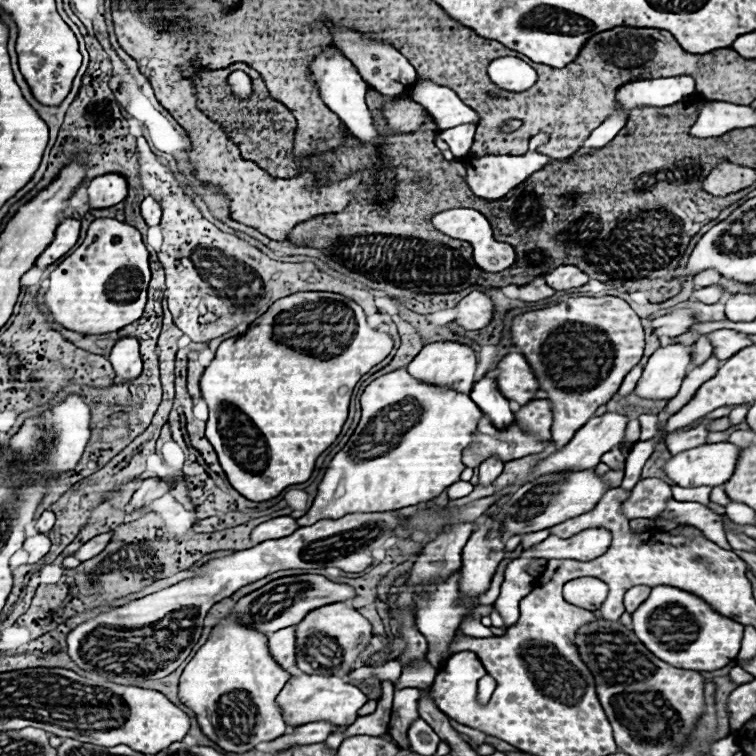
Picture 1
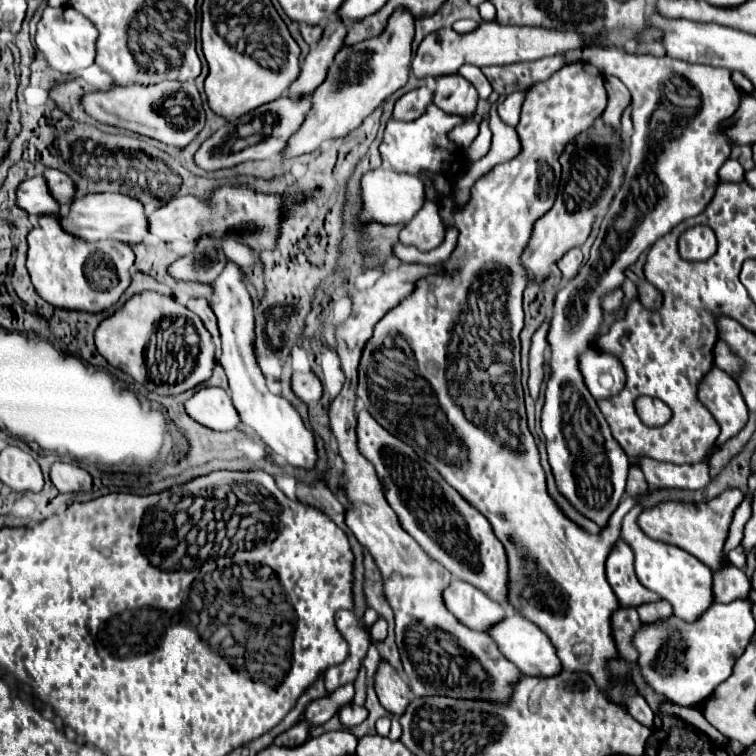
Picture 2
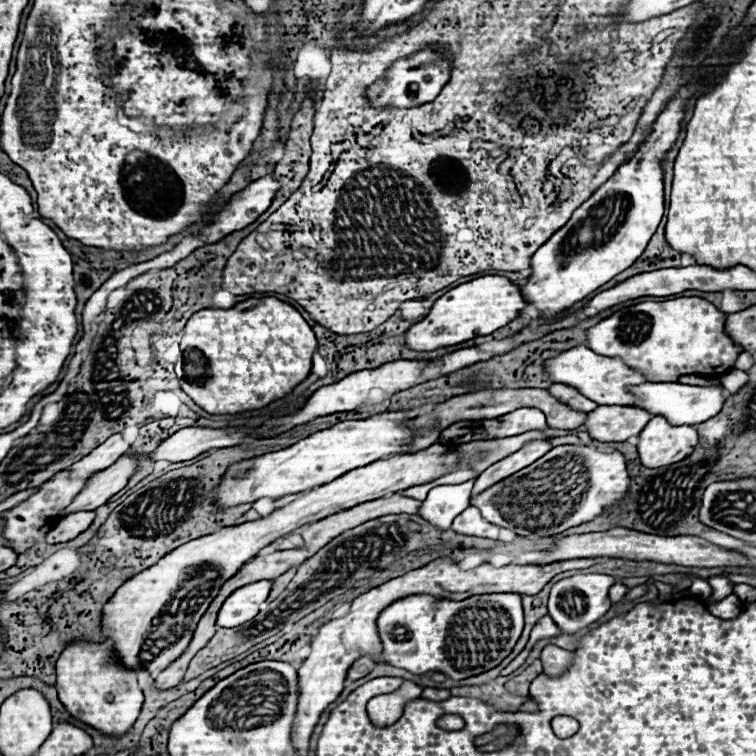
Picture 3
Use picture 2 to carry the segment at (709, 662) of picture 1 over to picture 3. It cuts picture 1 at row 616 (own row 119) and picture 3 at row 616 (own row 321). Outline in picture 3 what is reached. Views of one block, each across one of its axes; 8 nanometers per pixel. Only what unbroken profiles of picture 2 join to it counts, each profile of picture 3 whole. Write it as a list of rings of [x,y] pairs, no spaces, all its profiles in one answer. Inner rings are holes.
[[[576,574],[570,578],[564,578],[556,582],[550,590],[548,600],[548,614],[554,618],[554,622],[564,630],[566,634],[576,634],[578,630],[586,628],[588,624],[602,618],[612,602],[608,600],[608,590],[614,584],[614,578],[608,574]]]

